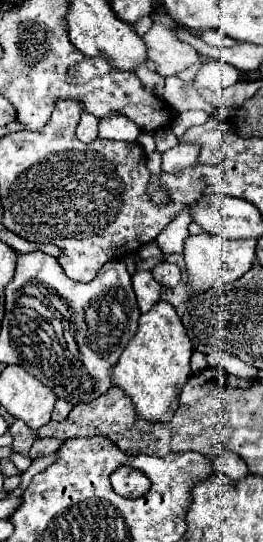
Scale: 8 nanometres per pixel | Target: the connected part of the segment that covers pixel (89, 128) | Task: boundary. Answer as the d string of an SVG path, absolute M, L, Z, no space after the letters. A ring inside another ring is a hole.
M84 112L80 116L80 122L78 122L78 138L82 142L92 142L98 138L98 118L94 114L88 114Z

